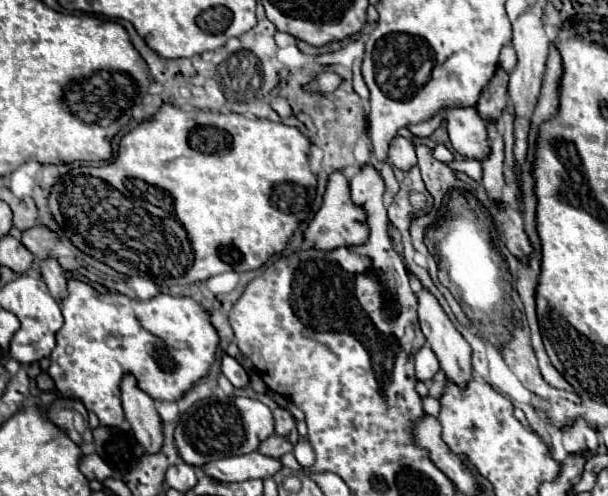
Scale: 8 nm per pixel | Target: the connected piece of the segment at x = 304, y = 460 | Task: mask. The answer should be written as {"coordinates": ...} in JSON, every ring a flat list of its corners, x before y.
{"coordinates":[[298,421,296,423,296,429,298,429,298,443,294,445,294,457,296,457,296,461,302,467,312,467,314,461,316,461,316,455,314,455,314,449,312,449,310,441,308,441,306,423,304,421]]}

